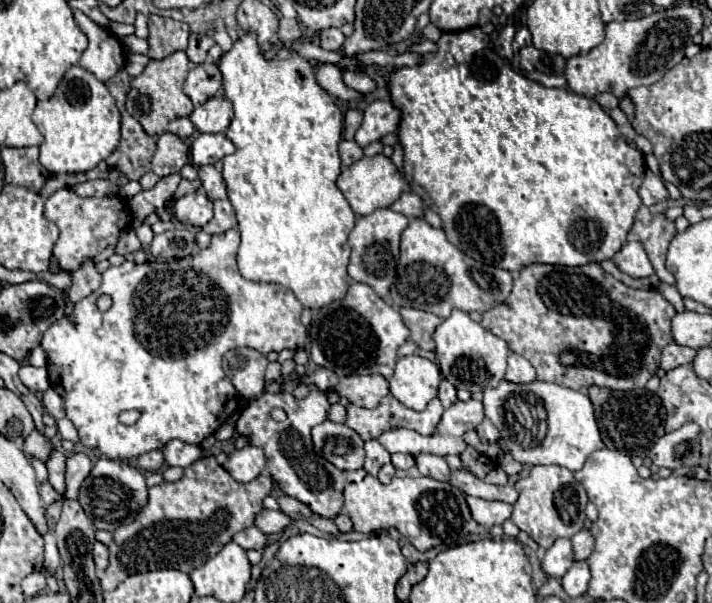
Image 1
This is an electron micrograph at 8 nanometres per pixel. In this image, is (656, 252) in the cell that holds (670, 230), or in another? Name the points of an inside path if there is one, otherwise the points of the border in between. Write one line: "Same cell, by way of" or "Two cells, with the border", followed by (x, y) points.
Same cell, by way of (658, 240)

